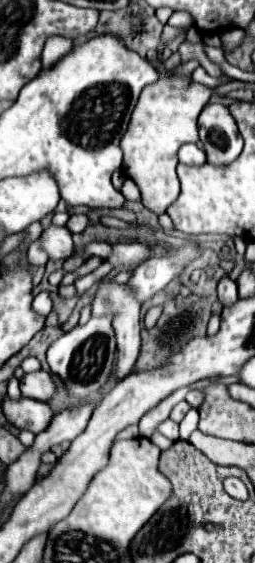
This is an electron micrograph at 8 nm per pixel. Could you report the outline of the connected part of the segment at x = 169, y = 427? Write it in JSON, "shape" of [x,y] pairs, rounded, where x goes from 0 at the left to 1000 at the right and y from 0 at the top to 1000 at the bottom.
{"shape":[[[663,742],[616,757],[616,767],[631,767],[639,774],[655,774],[678,785],[702,782],[702,753],[678,750],[678,746],[663,746]]]}

